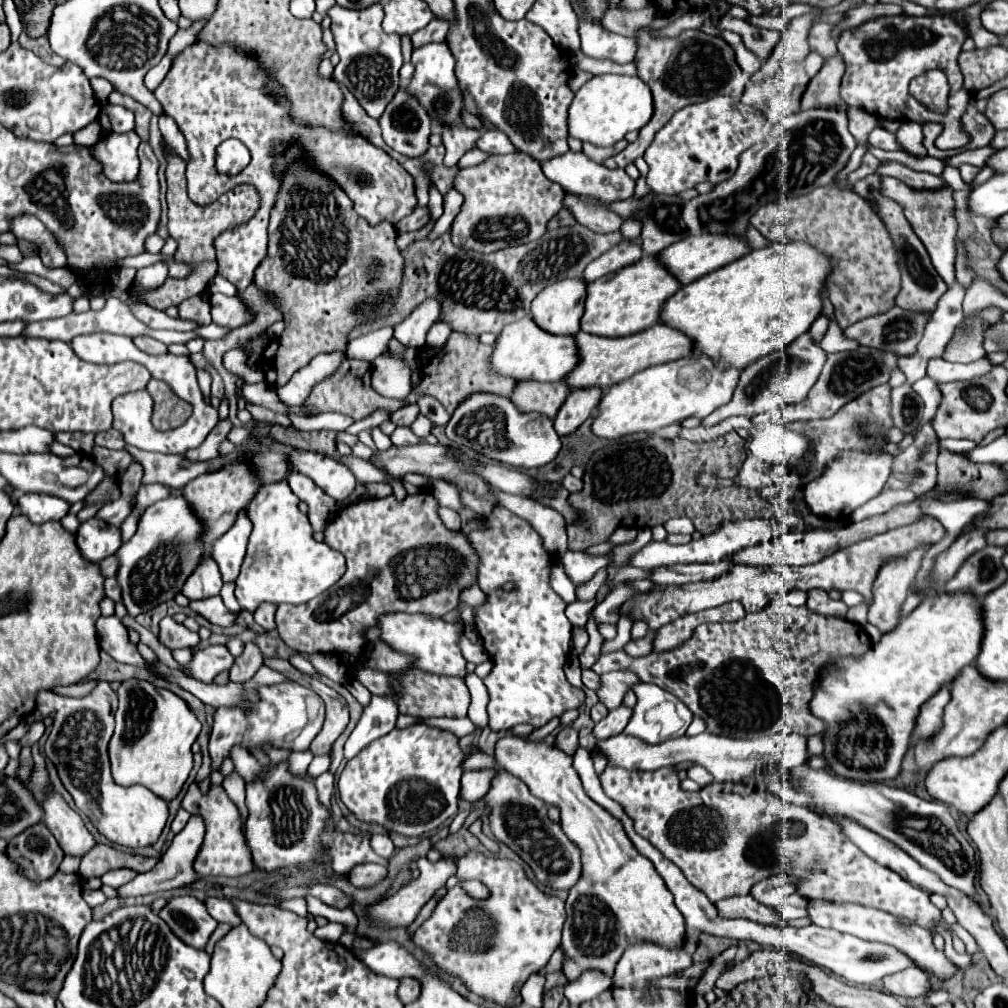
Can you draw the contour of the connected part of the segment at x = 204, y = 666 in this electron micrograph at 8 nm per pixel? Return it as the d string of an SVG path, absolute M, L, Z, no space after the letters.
M224 644L200 648L190 664L186 666L186 674L194 676L202 682L212 682L212 678L224 670L230 670L234 664L234 656Z

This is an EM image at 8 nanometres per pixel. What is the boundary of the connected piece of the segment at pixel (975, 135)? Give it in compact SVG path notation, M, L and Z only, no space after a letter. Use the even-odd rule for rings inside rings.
M974 100L970 102L966 114L964 114L964 132L970 134L970 146L972 148L982 148L988 146L988 142L994 136L994 126L986 120L984 114L976 112L974 108Z

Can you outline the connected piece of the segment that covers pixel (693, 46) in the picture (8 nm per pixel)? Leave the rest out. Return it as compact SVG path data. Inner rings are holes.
M638 30L636 36L640 38L636 54L638 76L652 90L654 118L650 118L650 122L640 130L636 142L628 144L620 154L604 162L604 166L608 168L626 168L630 162L642 156L644 150L650 146L654 134L670 120L674 110L680 110L688 104L704 102L706 98L714 98L718 94L742 96L744 86L748 82L748 74L738 66L734 50L720 36L708 36L700 30L686 30L678 38L660 38L660 40L654 40L650 36L650 30Z

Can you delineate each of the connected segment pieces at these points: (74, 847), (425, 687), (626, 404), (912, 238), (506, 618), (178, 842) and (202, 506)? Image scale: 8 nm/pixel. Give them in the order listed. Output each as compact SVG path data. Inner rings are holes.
M60 794L42 798L42 808L44 808L44 824L54 834L64 854L82 858L96 846L96 838L88 832L84 820L64 802Z
M412 670L406 674L404 690L398 698L400 714L410 714L416 718L430 718L430 716L448 716L448 718L462 718L468 712L470 692L462 678L446 678L424 674L420 670Z
M686 356L674 362L650 366L630 380L610 386L600 404L600 414L592 422L592 432L598 438L616 440L636 432L656 432L664 426L684 422L690 416L706 418L722 404L730 402L740 372L736 368L718 370L708 356Z
M870 174L870 176L862 178L862 180L858 180L852 190L858 196L862 196L866 202L872 204L876 216L888 228L888 234L890 234L890 238L894 242L894 248L898 250L898 264L900 264L900 272L902 272L902 290L900 290L900 294L896 298L896 304L902 306L902 308L914 310L914 312L932 312L936 308L938 298L946 292L946 282L942 282L942 278L938 278L938 272L934 270L934 266L930 262L926 246L922 246L922 240L914 234L910 222L906 222L902 206L898 202L882 196L880 182L882 182L882 178L878 174Z
M502 508L502 510L494 510L488 516L488 530L470 532L468 540L474 544L474 548L480 554L478 586L488 594L488 602L480 608L474 608L478 634L494 664L492 672L484 678L490 696L488 728L494 732L510 730L516 724L532 724L540 728L546 722L550 722L554 716L560 716L572 708L580 708L586 700L586 692L584 688L572 686L564 674L564 662L570 652L572 624L564 614L566 604L548 584L548 572L554 562L554 556L544 550L542 538L526 520ZM508 582L512 582L514 588L506 592L502 590L502 586Z
M192 816L192 818L188 820L186 828L184 828L180 834L174 836L170 848L168 848L166 854L160 858L160 862L158 862L152 870L138 874L138 876L136 876L134 880L130 880L128 884L116 888L118 896L120 896L120 898L128 898L128 896L156 894L156 892L162 892L162 890L182 888L182 886L194 882L198 876L196 876L196 872L194 872L194 868L192 868L192 862L194 862L194 858L196 858L196 854L198 854L198 848L200 848L200 844L202 844L202 838L204 838L204 822L202 822L202 818Z
M242 460L232 462L214 474L198 476L194 478L194 482L188 482L182 488L182 496L190 502L190 506L194 506L194 514L198 514L198 518L202 518L202 524L206 526L206 530L202 532L202 542L206 542L206 548L212 548L212 544L226 530L230 530L238 512L250 504L258 488L260 488L260 482L252 474L250 466Z

